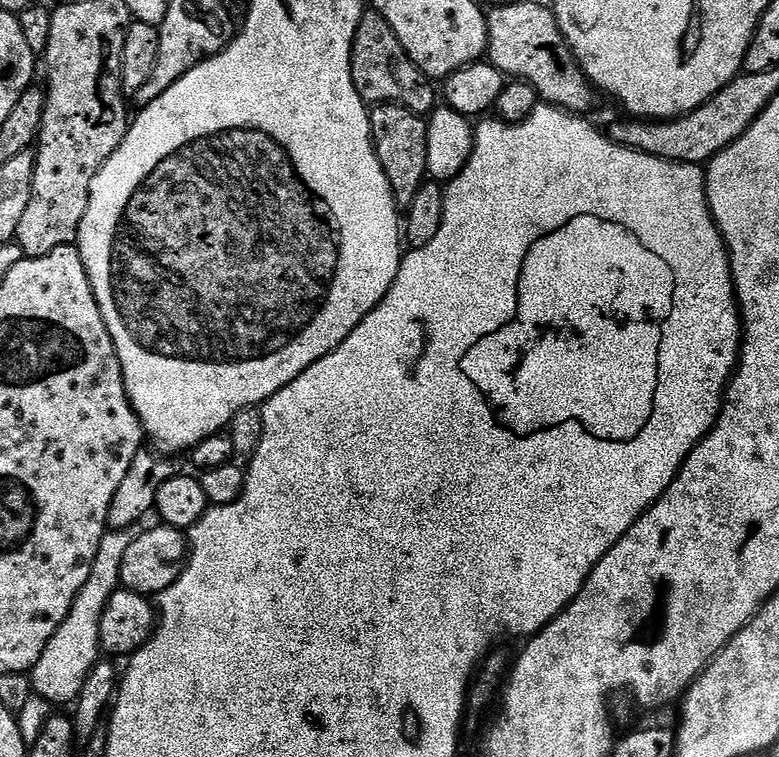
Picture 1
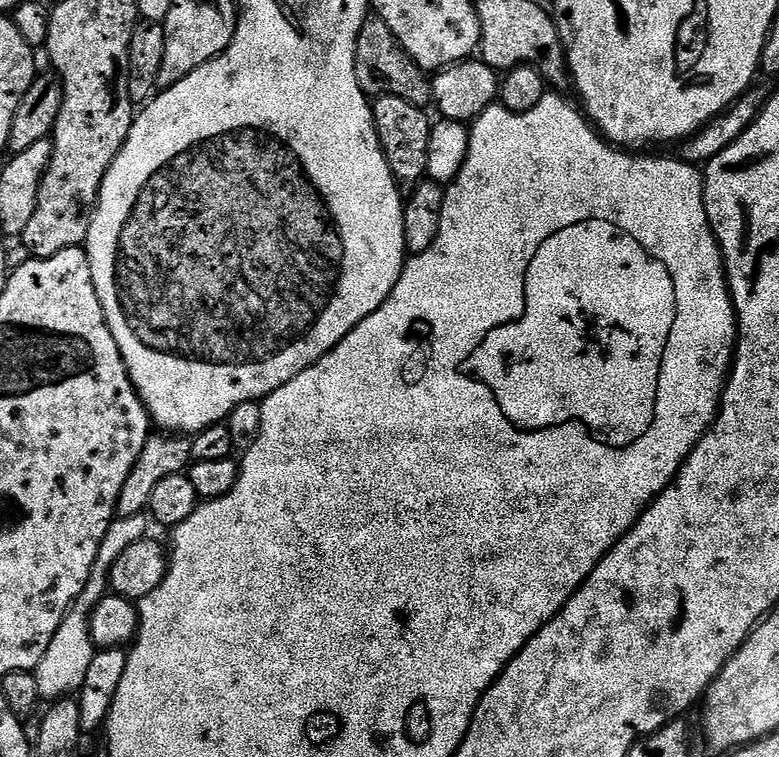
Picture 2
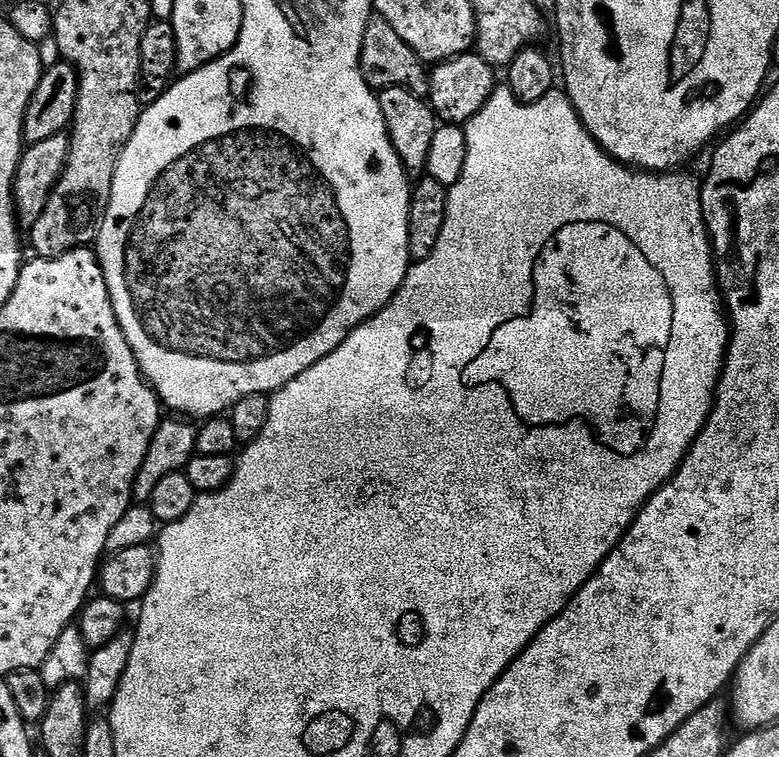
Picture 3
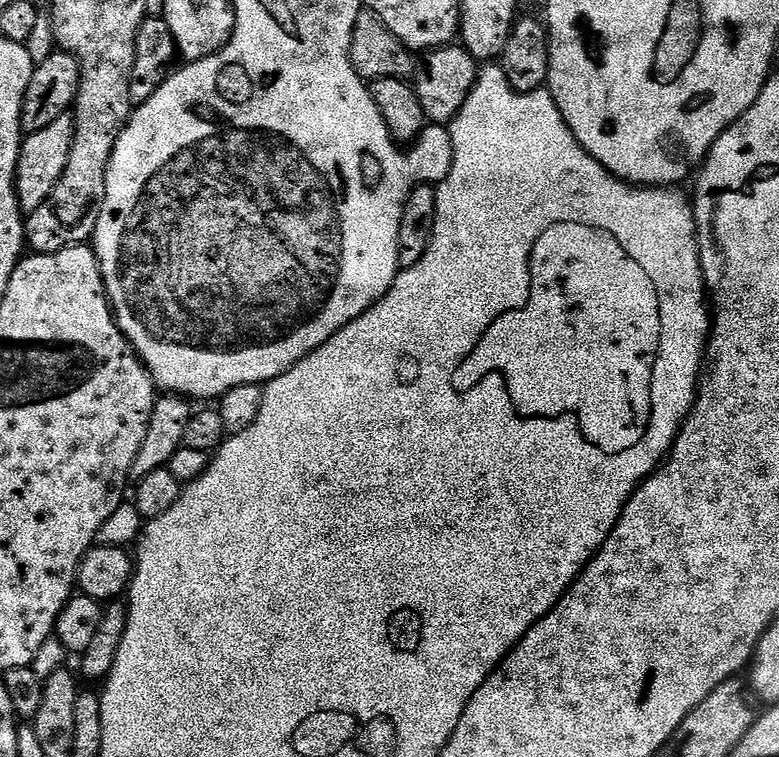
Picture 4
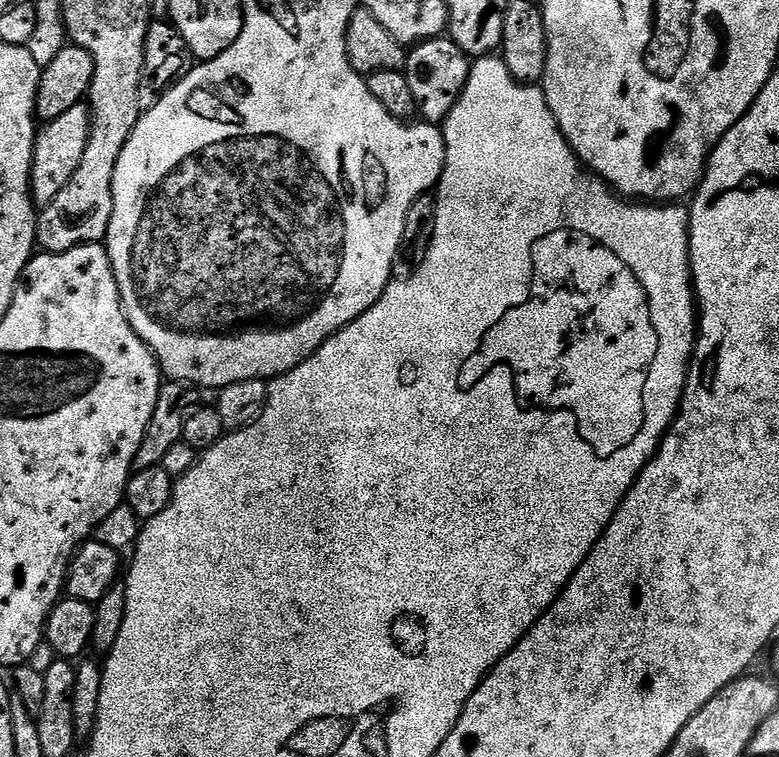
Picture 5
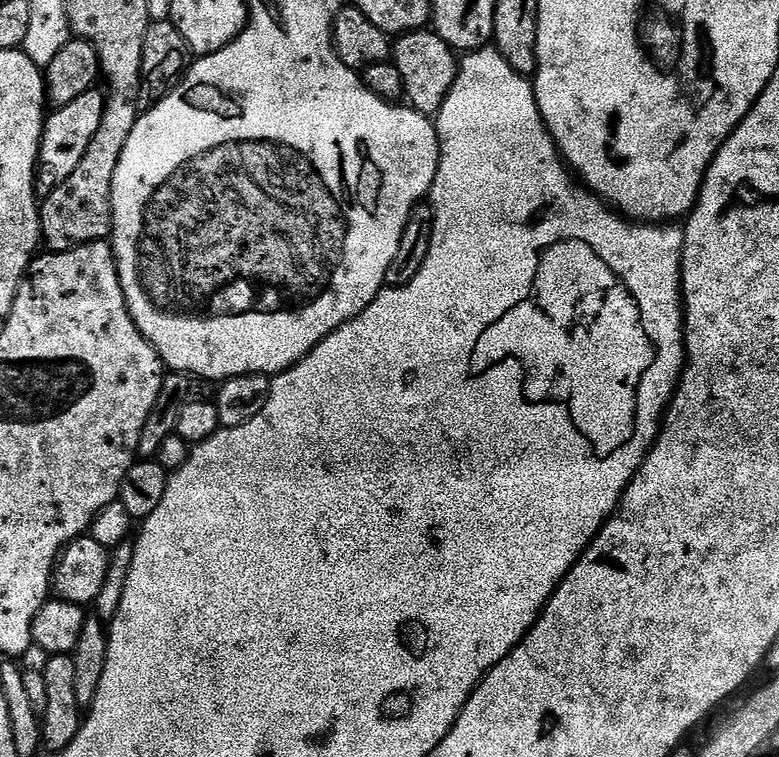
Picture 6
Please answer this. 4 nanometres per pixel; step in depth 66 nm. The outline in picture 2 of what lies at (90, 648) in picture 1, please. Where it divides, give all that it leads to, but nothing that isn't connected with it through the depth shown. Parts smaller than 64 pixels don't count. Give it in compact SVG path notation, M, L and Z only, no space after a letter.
M143 511L129 516L117 515L106 530L106 538L102 538L102 546L98 546L98 558L94 558L92 573L82 594L78 594L78 598L64 615L62 626L58 626L58 634L50 638L50 646L46 646L46 654L42 654L42 662L38 662L34 670L41 701L55 702L71 697L79 693L82 682L86 682L86 670L90 668L90 662L98 651L90 638L88 620L92 617L92 612L98 606L100 599L109 595L112 567L118 554L122 554L122 550L126 550L129 546L134 546L134 542L145 539L149 535L148 524L150 525L149 513Z

